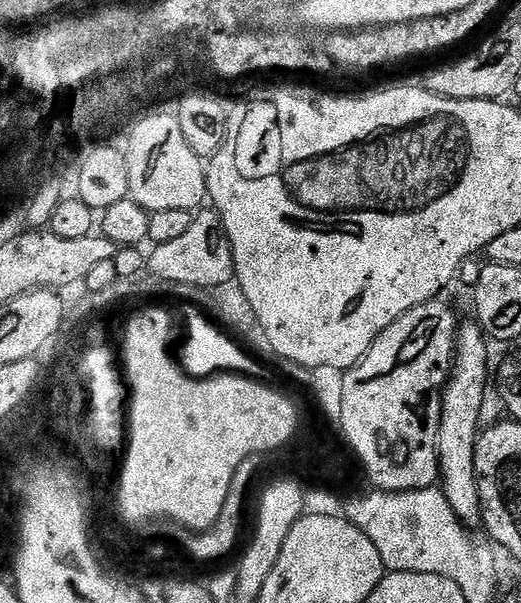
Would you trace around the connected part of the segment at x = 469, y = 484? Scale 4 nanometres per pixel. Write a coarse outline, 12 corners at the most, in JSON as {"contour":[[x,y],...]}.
{"contour":[[456,330],[436,454],[439,488],[481,524],[480,412],[490,393],[486,334]]}

